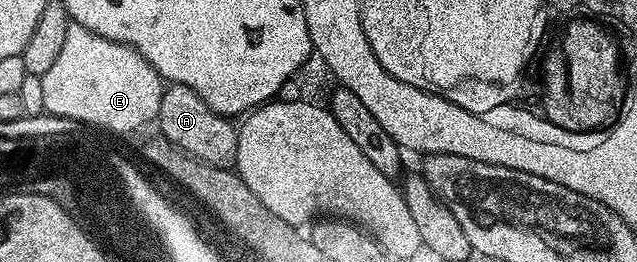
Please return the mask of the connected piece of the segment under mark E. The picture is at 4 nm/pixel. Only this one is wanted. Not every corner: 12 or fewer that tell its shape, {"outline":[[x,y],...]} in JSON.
{"outline":[[71,22],[45,114],[107,133],[158,118],[139,51]]}

